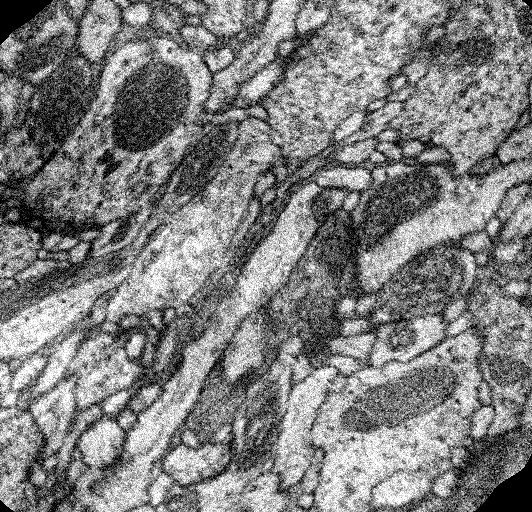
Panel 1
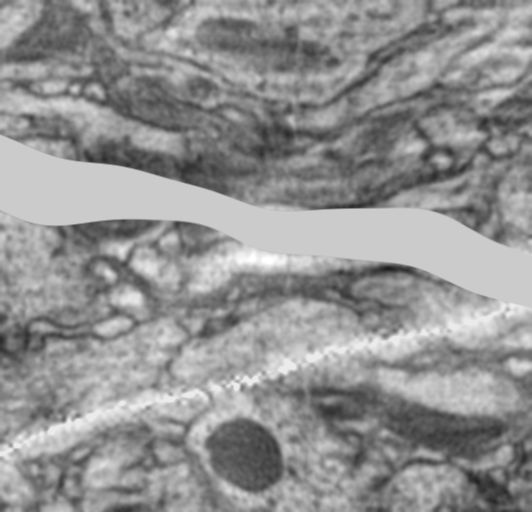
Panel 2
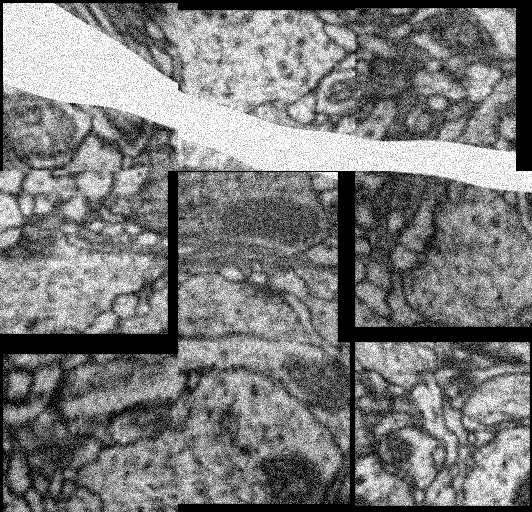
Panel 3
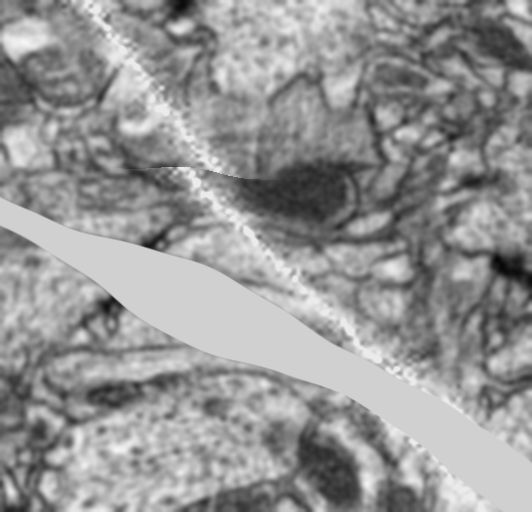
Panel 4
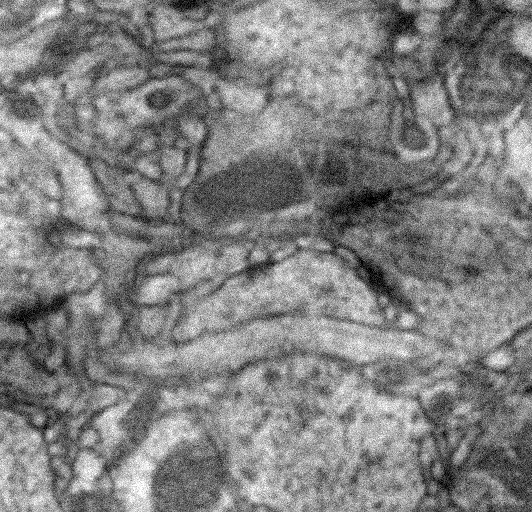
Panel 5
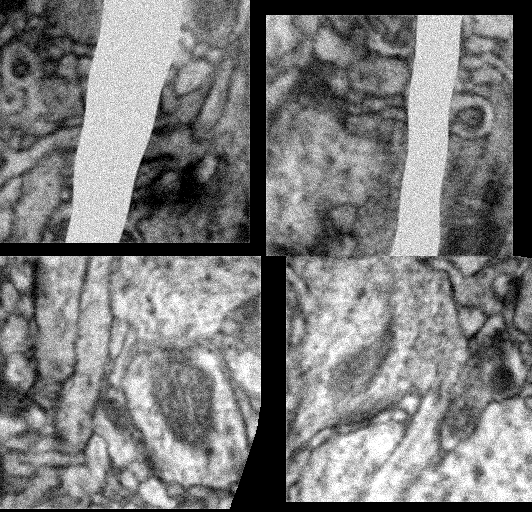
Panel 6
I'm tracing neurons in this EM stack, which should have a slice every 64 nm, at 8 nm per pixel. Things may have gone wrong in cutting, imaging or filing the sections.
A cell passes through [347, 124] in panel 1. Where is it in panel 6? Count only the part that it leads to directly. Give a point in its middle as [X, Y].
[21, 369]

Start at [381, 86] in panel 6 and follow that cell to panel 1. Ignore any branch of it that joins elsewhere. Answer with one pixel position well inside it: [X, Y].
[185, 466]

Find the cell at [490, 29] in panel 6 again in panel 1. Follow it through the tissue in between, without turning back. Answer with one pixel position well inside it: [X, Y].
[101, 444]

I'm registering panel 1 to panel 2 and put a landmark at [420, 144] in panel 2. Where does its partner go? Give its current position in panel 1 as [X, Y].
[223, 437]

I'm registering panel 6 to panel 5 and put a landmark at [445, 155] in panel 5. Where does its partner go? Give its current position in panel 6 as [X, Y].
[491, 91]

